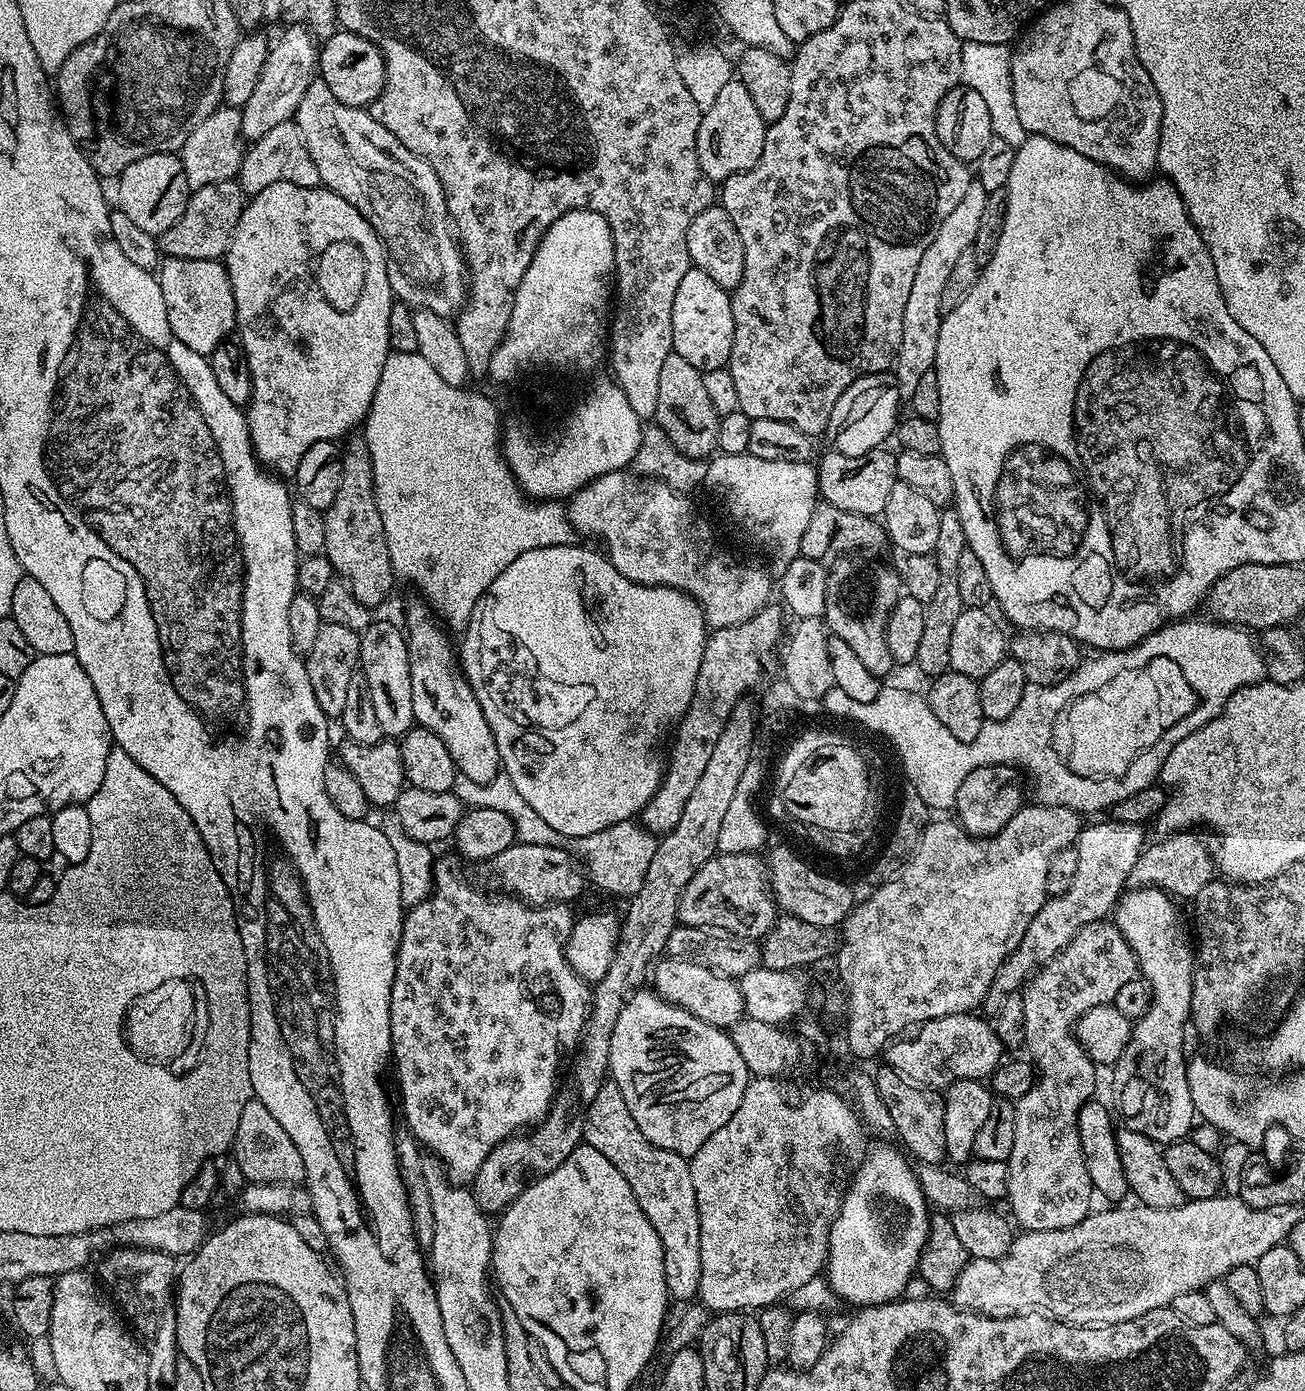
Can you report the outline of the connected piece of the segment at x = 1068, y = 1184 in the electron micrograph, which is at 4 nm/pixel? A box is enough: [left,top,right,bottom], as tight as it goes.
[1006,919,1137,1232]

